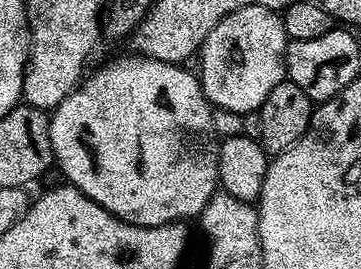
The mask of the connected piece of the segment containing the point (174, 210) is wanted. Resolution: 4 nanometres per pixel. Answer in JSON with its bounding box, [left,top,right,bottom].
[48,56,220,228]

